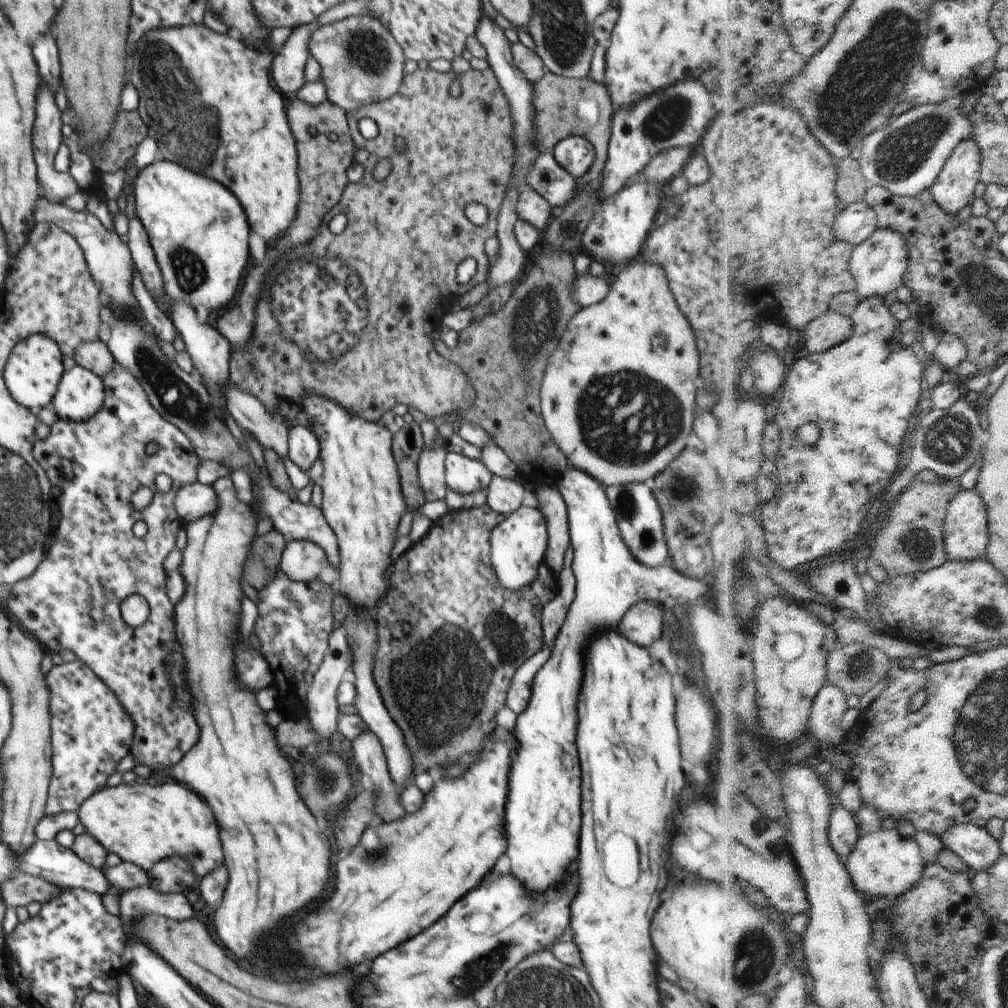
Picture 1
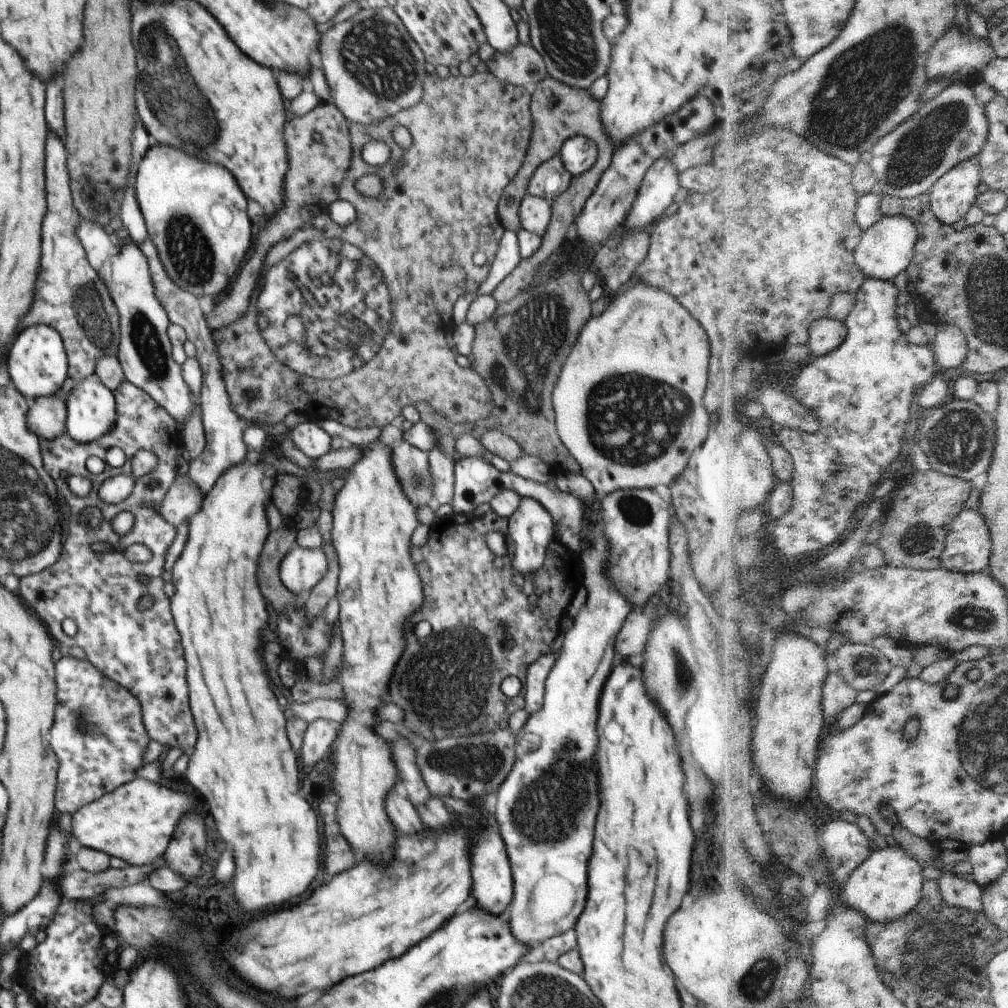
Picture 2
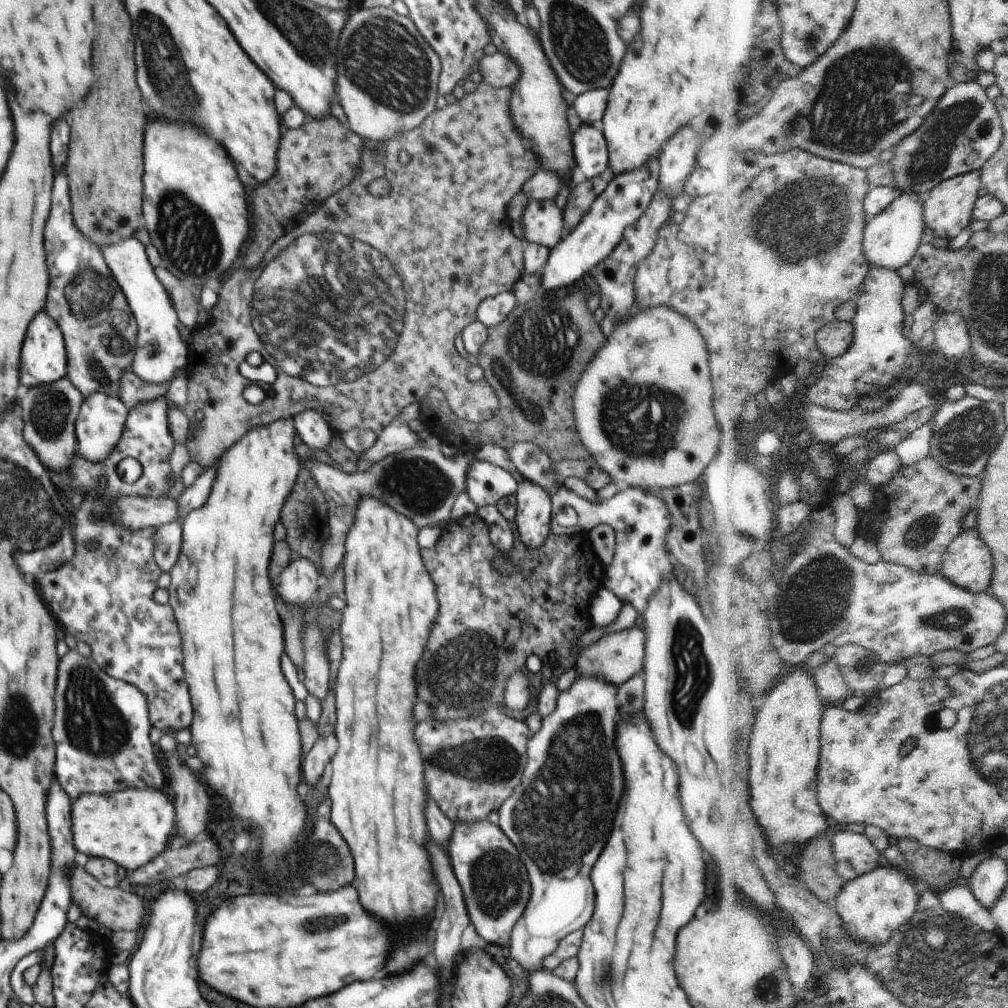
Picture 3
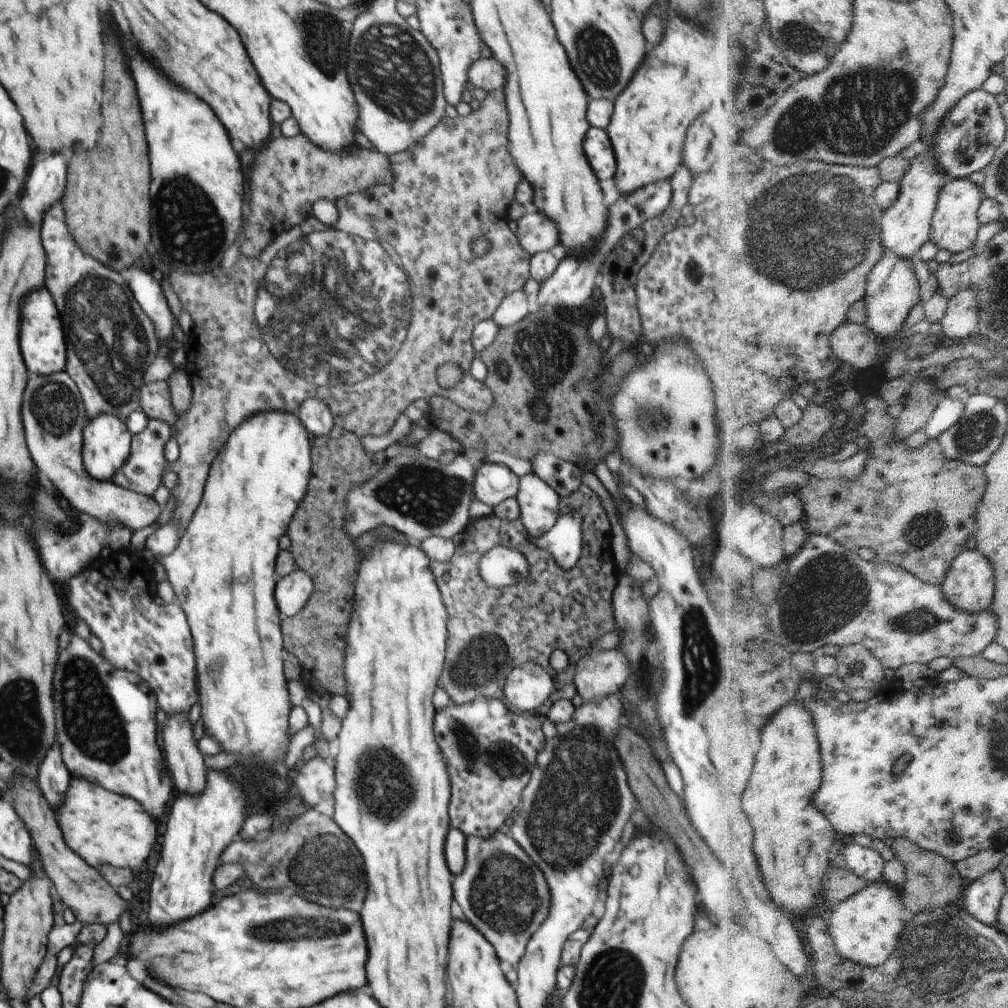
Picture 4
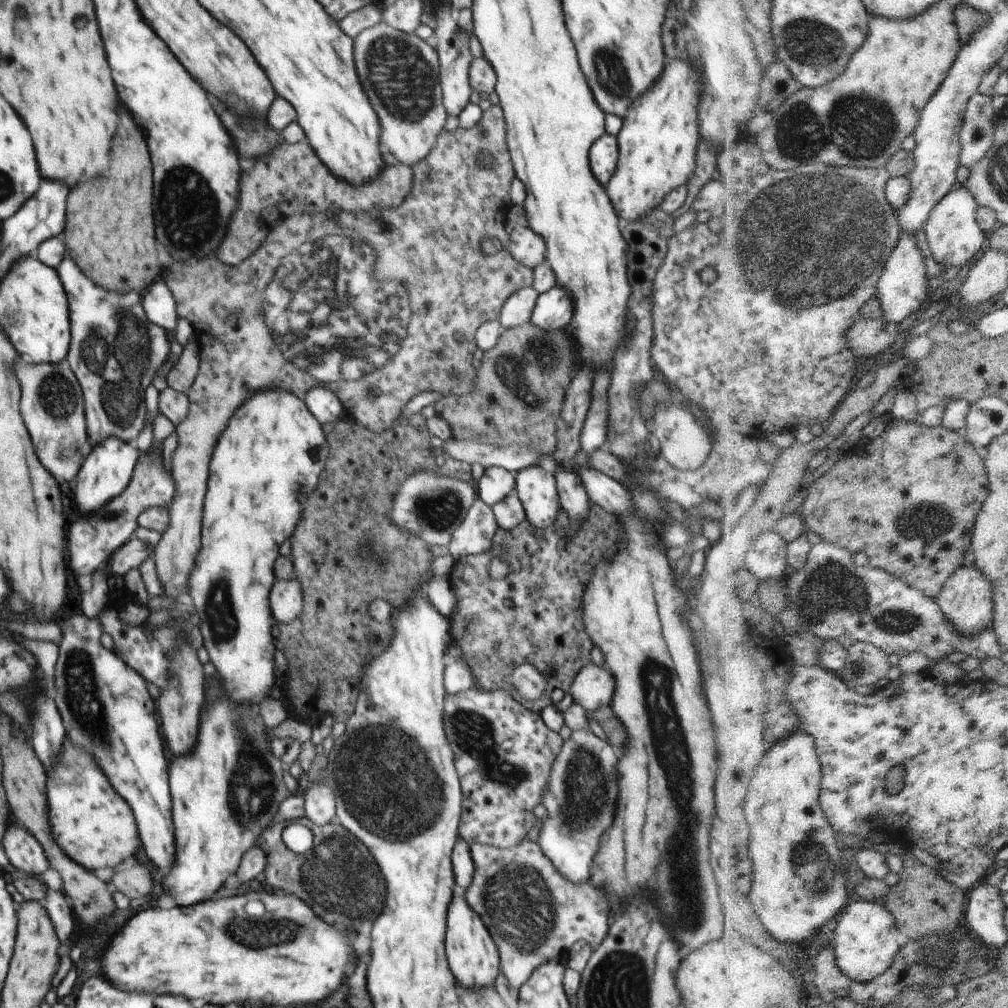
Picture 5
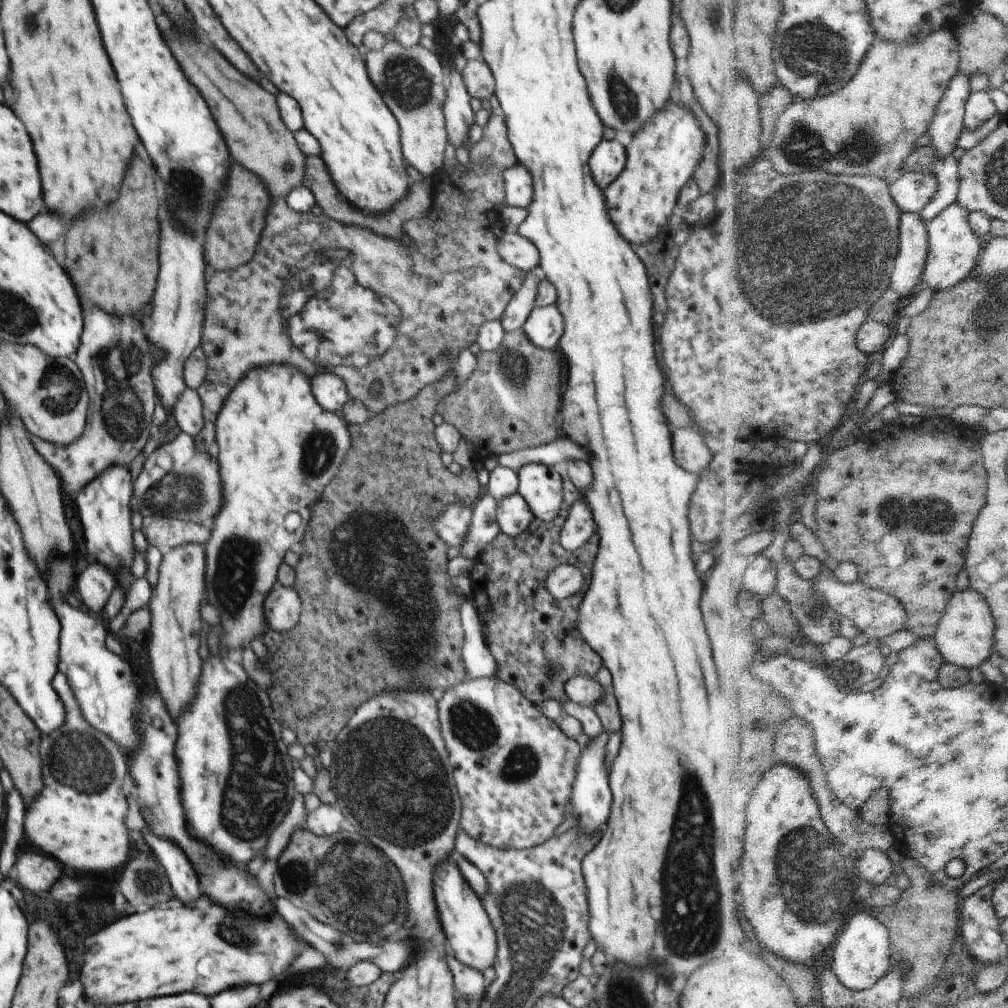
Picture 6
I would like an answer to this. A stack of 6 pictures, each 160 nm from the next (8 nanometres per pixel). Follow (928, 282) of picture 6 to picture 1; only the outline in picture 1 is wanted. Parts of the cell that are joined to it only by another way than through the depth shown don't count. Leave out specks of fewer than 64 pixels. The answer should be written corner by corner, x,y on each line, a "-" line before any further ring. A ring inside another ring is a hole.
964,140
931,189
934,198
948,214
959,214
968,204
973,204
982,168
983,151
978,140

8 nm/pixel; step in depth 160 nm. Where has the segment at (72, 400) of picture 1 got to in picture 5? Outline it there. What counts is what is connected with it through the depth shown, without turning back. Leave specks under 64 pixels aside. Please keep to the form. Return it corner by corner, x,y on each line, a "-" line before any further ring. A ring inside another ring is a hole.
110,437
85,453
82,459
80,474
76,476
76,502
82,514
97,513
108,502
115,499
131,481
134,467
136,466
138,450
135,445
122,442
119,438

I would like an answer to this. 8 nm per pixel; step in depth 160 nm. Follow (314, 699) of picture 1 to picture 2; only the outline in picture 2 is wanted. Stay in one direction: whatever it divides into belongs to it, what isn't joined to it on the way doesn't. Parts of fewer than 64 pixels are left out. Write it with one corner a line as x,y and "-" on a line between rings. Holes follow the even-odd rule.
318,719
311,722
303,738
302,760
304,764
312,766
320,762
322,758
330,757
338,733
339,731
330,726
327,720

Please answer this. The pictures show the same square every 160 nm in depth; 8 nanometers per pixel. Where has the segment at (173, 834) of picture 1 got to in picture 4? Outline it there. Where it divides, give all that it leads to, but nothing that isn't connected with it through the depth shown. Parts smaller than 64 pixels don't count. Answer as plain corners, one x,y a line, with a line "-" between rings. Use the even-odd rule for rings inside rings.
71,777
61,805
55,810
55,817
64,842
95,868
110,865
136,870
136,866
148,858
158,830
156,822
136,800
110,792
82,777

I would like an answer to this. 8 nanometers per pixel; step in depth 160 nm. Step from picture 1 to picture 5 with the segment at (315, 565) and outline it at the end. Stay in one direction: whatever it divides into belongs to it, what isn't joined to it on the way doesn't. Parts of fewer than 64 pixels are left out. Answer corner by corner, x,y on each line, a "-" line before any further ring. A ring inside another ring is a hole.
296,578
290,581
277,579
270,595
270,608
278,623
292,624
303,609
301,583

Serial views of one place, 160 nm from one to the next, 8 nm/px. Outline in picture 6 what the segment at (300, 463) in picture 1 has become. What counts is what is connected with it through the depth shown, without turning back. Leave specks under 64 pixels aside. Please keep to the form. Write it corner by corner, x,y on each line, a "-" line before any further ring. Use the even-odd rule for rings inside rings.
330,369
319,370
311,378
311,389
318,404
327,411
340,413
350,399
345,382

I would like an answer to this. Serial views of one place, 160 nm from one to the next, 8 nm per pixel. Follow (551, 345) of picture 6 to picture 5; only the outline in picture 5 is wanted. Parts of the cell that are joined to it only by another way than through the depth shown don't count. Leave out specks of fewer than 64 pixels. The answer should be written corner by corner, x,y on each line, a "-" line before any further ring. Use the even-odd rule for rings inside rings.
560,286
538,296
531,323
544,330
564,330
572,318
572,298

